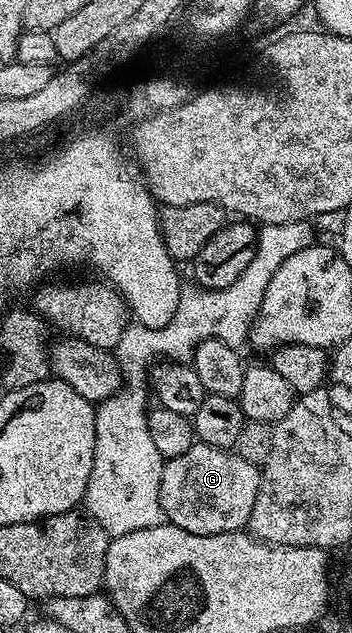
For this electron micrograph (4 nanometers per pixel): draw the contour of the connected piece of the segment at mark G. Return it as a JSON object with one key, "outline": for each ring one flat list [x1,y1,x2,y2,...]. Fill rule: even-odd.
{"outline":[[196,444,176,458,164,461,161,472,161,508,168,523,197,536,243,530,257,500,260,467,241,460,231,450]]}

